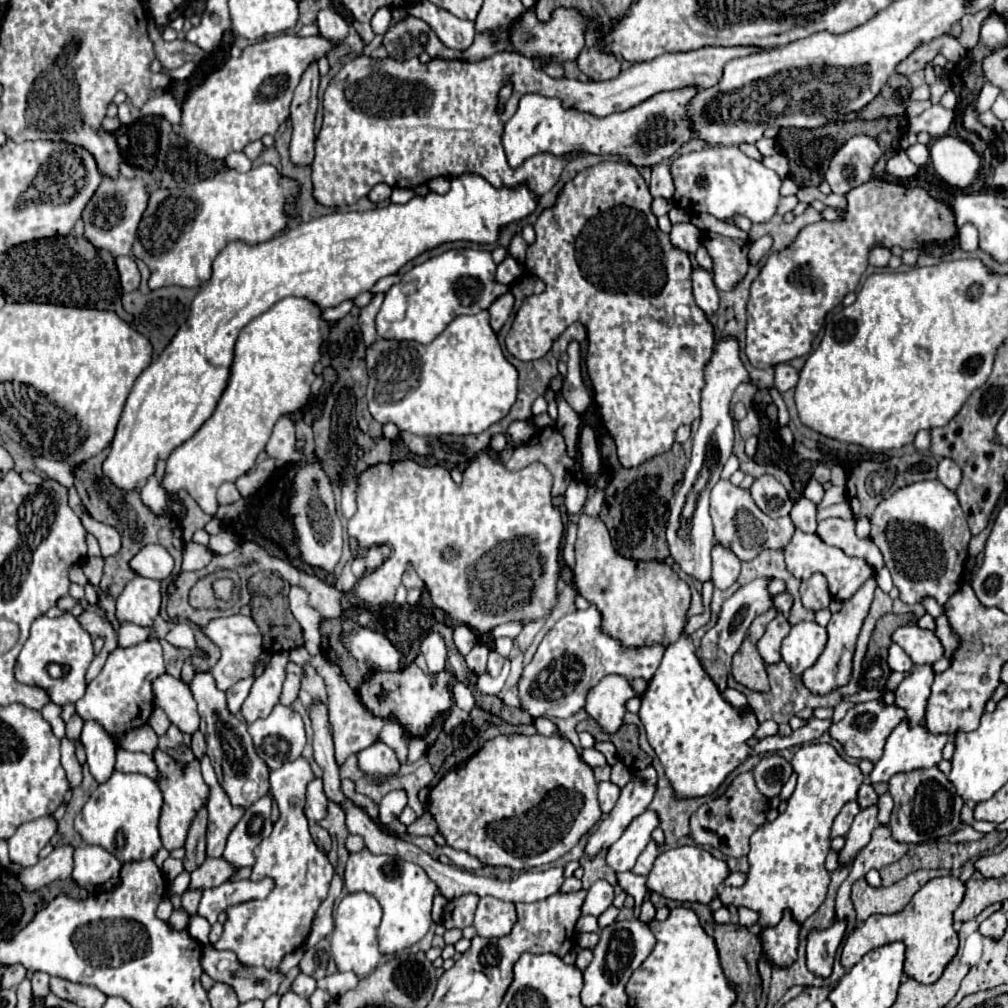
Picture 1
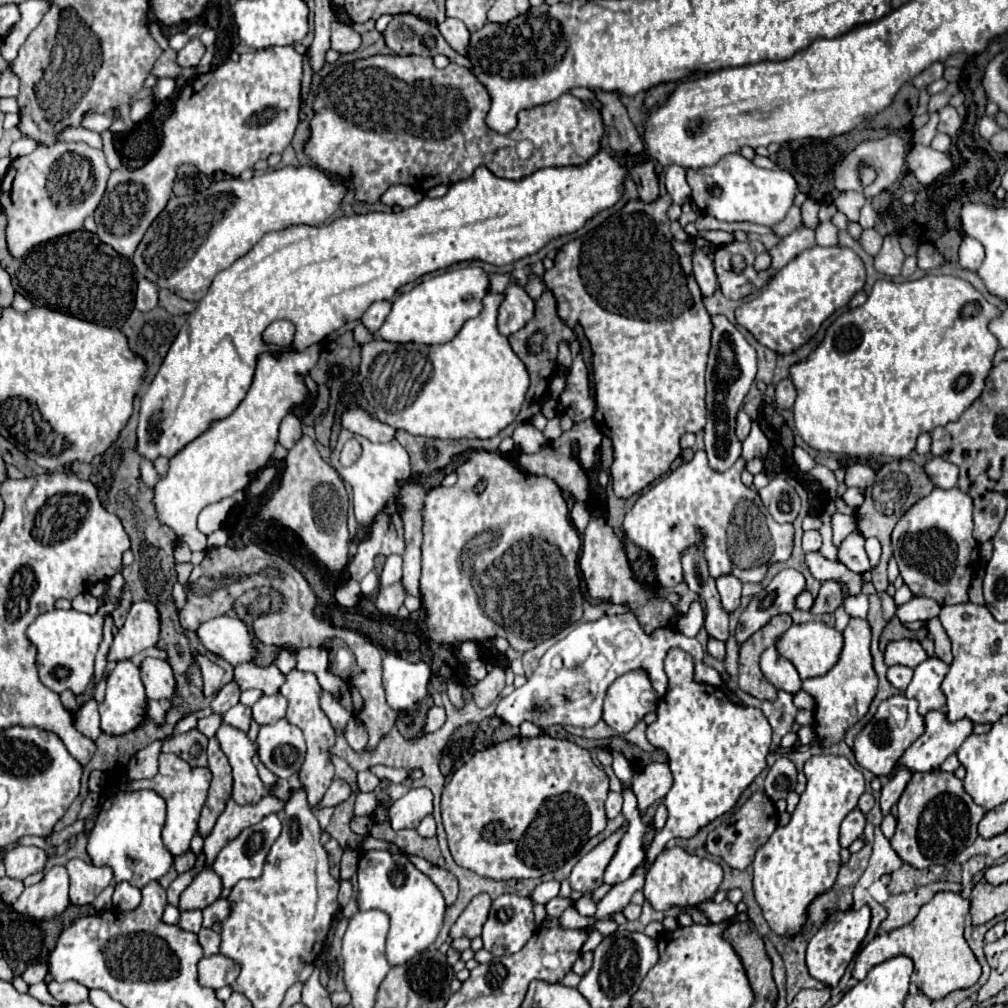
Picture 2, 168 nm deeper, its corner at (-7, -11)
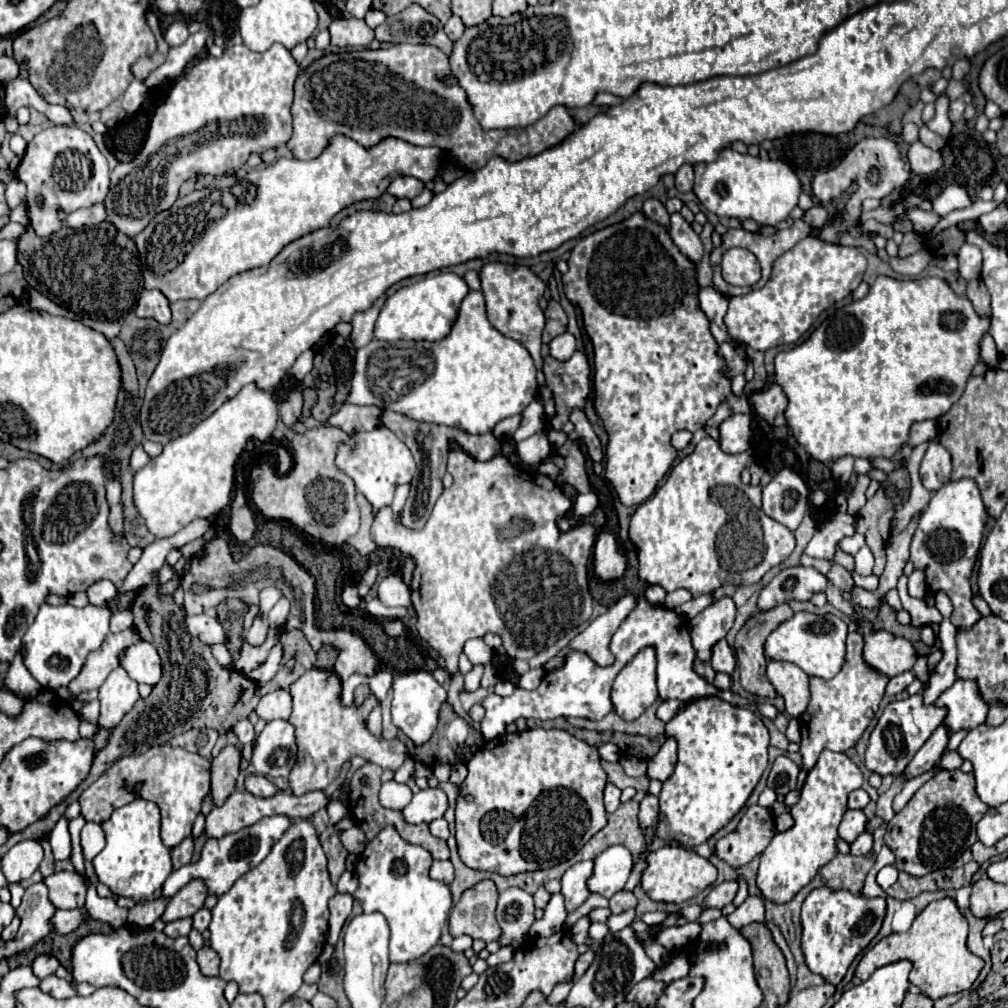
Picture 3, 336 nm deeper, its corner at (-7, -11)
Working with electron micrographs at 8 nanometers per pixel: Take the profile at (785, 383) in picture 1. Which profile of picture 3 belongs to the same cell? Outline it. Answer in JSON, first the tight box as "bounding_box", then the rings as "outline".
{"bounding_box":[748,383,788,427],"outline":[[[772,383],[766,391],[754,391],[748,399],[756,415],[760,415],[768,425],[780,427],[786,423],[784,411],[786,411],[788,399],[784,397],[782,389],[776,383]]]}

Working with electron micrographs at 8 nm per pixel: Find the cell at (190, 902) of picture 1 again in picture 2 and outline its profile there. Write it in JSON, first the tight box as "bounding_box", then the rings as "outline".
{"bounding_box":[178,909,202,933],"outline":[[[194,909],[194,911],[184,911],[178,925],[180,925],[184,931],[198,933],[198,931],[202,929],[202,911],[198,911],[198,909]]]}

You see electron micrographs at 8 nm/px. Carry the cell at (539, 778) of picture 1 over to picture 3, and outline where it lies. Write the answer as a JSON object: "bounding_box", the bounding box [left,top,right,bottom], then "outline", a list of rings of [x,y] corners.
{"bounding_box":[456,727,606,875],"outline":[[[538,727],[538,729],[520,731],[520,733],[506,733],[502,737],[496,737],[492,741],[488,741],[468,761],[468,779],[460,787],[460,797],[458,797],[458,803],[456,803],[456,839],[458,839],[458,851],[460,851],[462,861],[472,869],[494,871],[494,873],[500,873],[500,875],[516,875],[516,873],[522,873],[522,871],[548,869],[548,867],[554,867],[554,865],[558,865],[562,861],[572,859],[584,847],[584,843],[588,843],[590,837],[594,833],[598,833],[606,825],[606,811],[604,811],[604,801],[602,801],[604,785],[606,785],[606,773],[604,773],[604,769],[600,765],[598,749],[590,747],[588,743],[584,743],[580,739],[576,739],[568,731]]]}

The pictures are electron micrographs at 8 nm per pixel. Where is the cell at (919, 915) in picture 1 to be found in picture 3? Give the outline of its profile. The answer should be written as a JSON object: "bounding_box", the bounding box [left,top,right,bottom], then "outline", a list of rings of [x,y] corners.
{"bounding_box":[856,897,984,999],"outline":[[[950,897],[934,901],[914,919],[910,931],[892,933],[890,937],[880,939],[858,963],[856,977],[860,981],[866,981],[878,967],[908,959],[914,965],[914,985],[930,999],[940,999],[944,995],[968,991],[976,981],[978,973],[982,971],[984,961],[968,951],[966,937],[968,923],[960,913],[956,901]]]}

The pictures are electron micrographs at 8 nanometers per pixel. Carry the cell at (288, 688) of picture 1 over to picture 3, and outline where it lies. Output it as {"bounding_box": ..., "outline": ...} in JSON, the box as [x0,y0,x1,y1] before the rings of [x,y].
{"bounding_box":[288,669,408,795],"outline":[[[308,669],[294,683],[288,685],[288,691],[294,699],[294,711],[290,715],[290,723],[296,729],[296,765],[288,775],[288,783],[294,795],[304,795],[308,791],[320,791],[330,785],[338,775],[346,761],[352,755],[362,755],[382,769],[398,769],[408,757],[408,749],[400,739],[394,741],[378,741],[366,727],[366,719],[370,711],[378,705],[376,695],[364,699],[362,705],[342,705],[342,683],[336,671],[326,669]]]}

